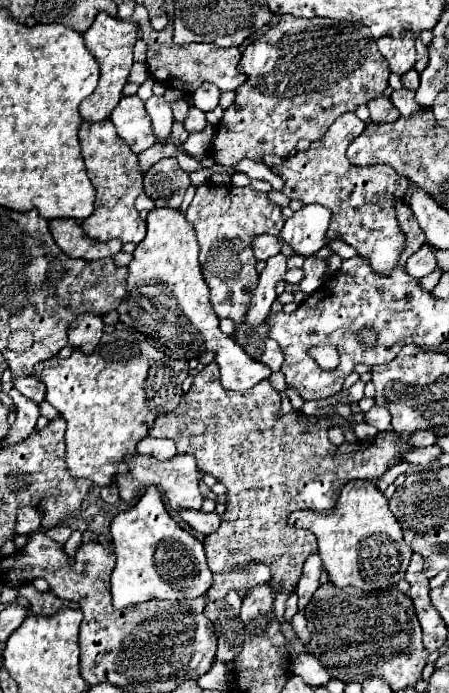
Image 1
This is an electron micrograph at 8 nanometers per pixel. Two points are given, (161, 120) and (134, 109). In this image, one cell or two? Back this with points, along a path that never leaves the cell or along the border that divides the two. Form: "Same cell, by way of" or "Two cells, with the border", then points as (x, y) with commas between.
Two cells, with the border (145, 102), (146, 111), (148, 112), (149, 118), (151, 119), (152, 133), (156, 136), (155, 143)

